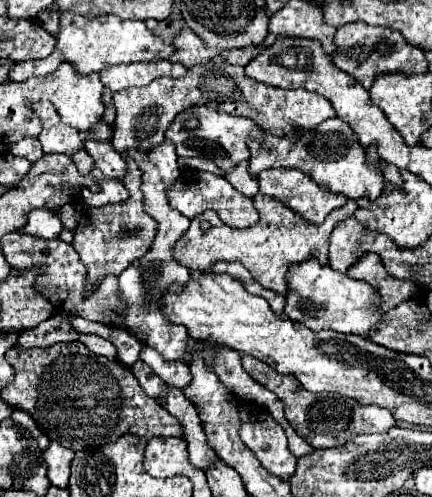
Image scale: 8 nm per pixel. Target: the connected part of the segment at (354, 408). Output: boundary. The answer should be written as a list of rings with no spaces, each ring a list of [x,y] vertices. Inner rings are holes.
[[[243,355],[243,369],[247,369],[247,373],[257,383],[261,383],[267,389],[271,389],[273,393],[277,393],[277,397],[285,405],[285,417],[291,423],[291,427],[315,449],[337,447],[357,435],[383,433],[397,425],[397,421],[393,419],[393,415],[387,409],[381,409],[375,405],[363,407],[363,405],[357,405],[357,401],[349,401],[349,397],[345,399],[337,393],[309,393],[307,389],[301,387],[301,383],[295,377],[279,375],[275,369],[267,367],[263,361],[259,361],[251,355]]]

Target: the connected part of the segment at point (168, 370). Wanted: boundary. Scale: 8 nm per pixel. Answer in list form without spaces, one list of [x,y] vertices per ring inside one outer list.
[[[143,347],[141,351],[141,361],[145,361],[167,385],[185,389],[191,381],[191,371],[183,361],[165,361],[155,349]]]

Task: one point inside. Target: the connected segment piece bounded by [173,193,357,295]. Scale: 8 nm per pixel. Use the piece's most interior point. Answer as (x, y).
(280, 238)

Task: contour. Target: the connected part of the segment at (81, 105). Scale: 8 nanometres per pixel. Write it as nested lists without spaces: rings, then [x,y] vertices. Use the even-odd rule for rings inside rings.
[[[61,63],[59,69],[53,71],[51,75],[33,77],[33,79],[25,81],[25,85],[33,93],[33,97],[51,101],[55,105],[57,113],[61,115],[61,119],[79,131],[89,129],[89,125],[95,125],[97,119],[103,117],[103,111],[105,111],[105,105],[101,101],[103,85],[101,85],[101,79],[97,73],[91,73],[89,77],[81,77],[69,63]]]

